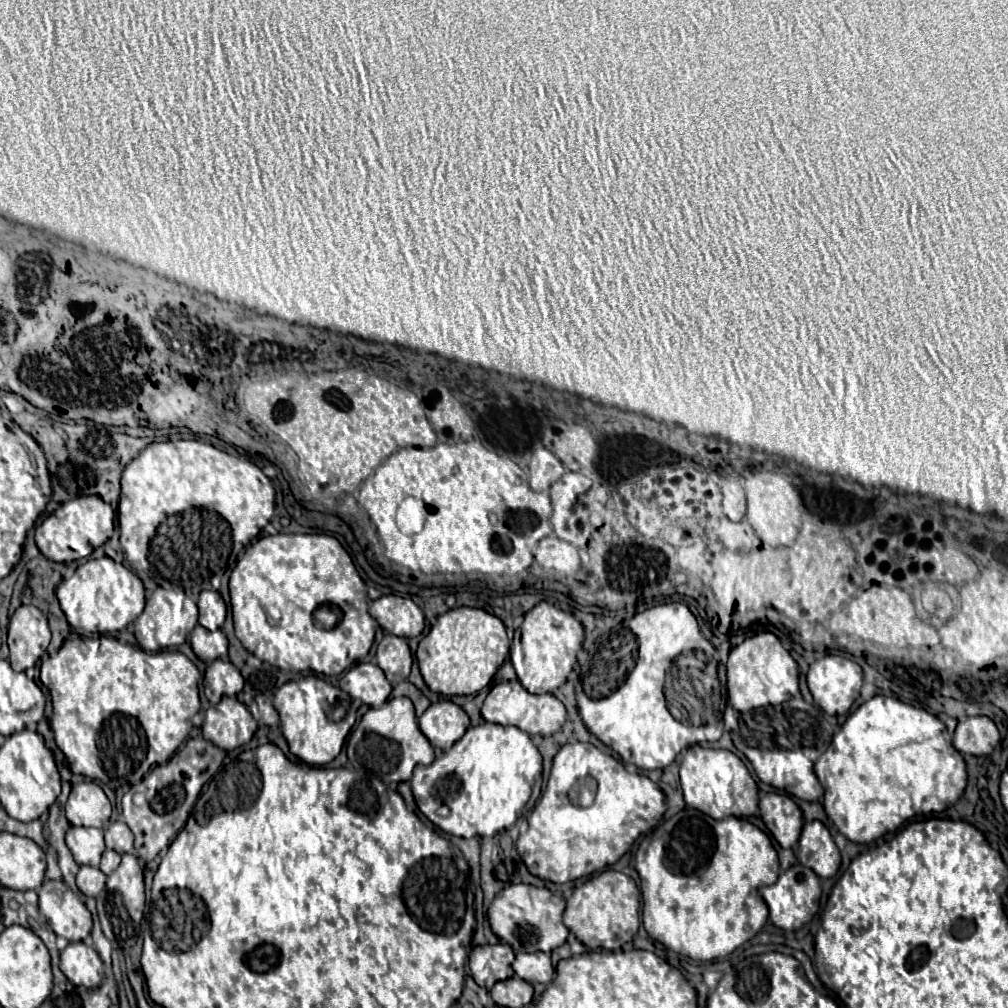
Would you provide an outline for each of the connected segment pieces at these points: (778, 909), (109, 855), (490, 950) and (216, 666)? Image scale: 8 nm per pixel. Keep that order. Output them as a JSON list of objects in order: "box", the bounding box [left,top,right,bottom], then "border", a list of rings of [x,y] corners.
[{"box":[760,863,821,931],"border":[[[800,863],[792,865],[788,871],[784,871],[774,885],[760,889],[760,897],[764,899],[764,903],[768,905],[768,911],[770,911],[770,921],[784,931],[798,931],[813,918],[820,909],[821,893],[820,879],[810,869],[802,867]]]},{"box":[100,849,120,875],"border":[[[106,849],[104,853],[102,853],[102,861],[100,861],[100,871],[104,873],[104,875],[110,875],[116,867],[118,867],[118,863],[120,863],[120,855],[116,853],[116,851],[110,851],[110,849]]]},{"box":[468,943,514,991],"border":[[[506,943],[480,945],[472,949],[468,967],[470,967],[474,981],[480,987],[490,991],[496,981],[502,981],[514,975],[512,961],[514,961],[514,951],[510,945]]]},{"box":[204,659,244,705],"border":[[[216,659],[206,667],[204,693],[210,705],[216,705],[222,699],[222,695],[234,697],[236,693],[242,691],[242,687],[244,687],[244,679],[230,661]]]}]

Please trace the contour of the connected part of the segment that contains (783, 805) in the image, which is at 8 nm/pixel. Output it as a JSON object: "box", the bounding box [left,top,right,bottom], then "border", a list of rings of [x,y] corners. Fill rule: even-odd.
{"box":[760,793,804,849],"border":[[[766,793],[760,799],[760,817],[782,849],[790,849],[802,831],[804,819],[798,805],[784,793]]]}

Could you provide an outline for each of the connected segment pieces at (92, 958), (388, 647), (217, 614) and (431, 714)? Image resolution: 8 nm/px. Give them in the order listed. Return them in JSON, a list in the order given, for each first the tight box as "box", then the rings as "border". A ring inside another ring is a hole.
[{"box":[60,941,104,989],"border":[[[82,941],[68,943],[68,947],[60,953],[60,969],[74,985],[86,989],[98,987],[104,979],[104,963],[100,955]]]},{"box":[376,635,412,681],"border":[[[386,635],[376,651],[378,667],[386,673],[388,681],[402,681],[410,675],[412,667],[412,653],[404,637]]]},{"box":[198,591,226,631],"border":[[[202,591],[198,597],[198,611],[200,619],[198,623],[210,631],[220,629],[226,619],[226,603],[216,591]]]},{"box":[418,701,470,751],"border":[[[440,701],[424,711],[424,715],[418,719],[418,725],[432,747],[448,751],[466,733],[470,719],[456,703]]]}]

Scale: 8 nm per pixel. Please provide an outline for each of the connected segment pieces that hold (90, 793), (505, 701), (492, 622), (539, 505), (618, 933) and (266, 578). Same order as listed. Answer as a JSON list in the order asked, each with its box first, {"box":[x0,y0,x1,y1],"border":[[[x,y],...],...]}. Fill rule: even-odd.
[{"box":[66,783,112,827],"border":[[[78,783],[72,787],[66,801],[66,817],[72,825],[104,827],[112,814],[106,793],[96,783]]]},{"box":[482,681,566,737],"border":[[[508,681],[508,683],[498,683],[490,689],[490,693],[482,705],[482,717],[488,723],[514,725],[530,735],[540,733],[540,735],[548,737],[548,735],[554,735],[562,729],[562,725],[566,721],[566,707],[552,693],[532,695],[518,681]]]},{"box":[416,607,510,695],"border":[[[456,607],[438,617],[430,633],[420,641],[416,659],[424,683],[440,695],[474,695],[484,689],[510,649],[504,623],[484,609]]]},{"box":[358,441,552,575],"border":[[[462,441],[456,445],[438,443],[436,447],[406,447],[392,453],[372,477],[368,477],[360,491],[358,503],[368,511],[376,525],[378,537],[384,543],[390,559],[390,515],[404,497],[418,497],[428,507],[428,519],[422,533],[414,535],[414,551],[424,573],[484,573],[484,575],[516,575],[532,565],[532,549],[540,539],[550,537],[552,505],[546,493],[536,493],[528,485],[528,475],[510,459],[488,451],[478,441]]]},{"box":[564,869,640,949],"border":[[[606,869],[574,889],[566,901],[564,925],[590,949],[618,949],[630,943],[640,927],[640,889],[632,877]]]},{"box":[230,533,376,675],"border":[[[278,533],[262,537],[258,543],[250,545],[230,575],[230,605],[235,635],[240,643],[258,659],[278,669],[338,675],[366,657],[374,643],[376,621],[368,615],[365,583],[360,579],[348,551],[338,543],[338,539],[327,534]],[[324,603],[332,603],[342,609],[342,621],[328,631],[318,629],[312,621],[314,609]]]}]

